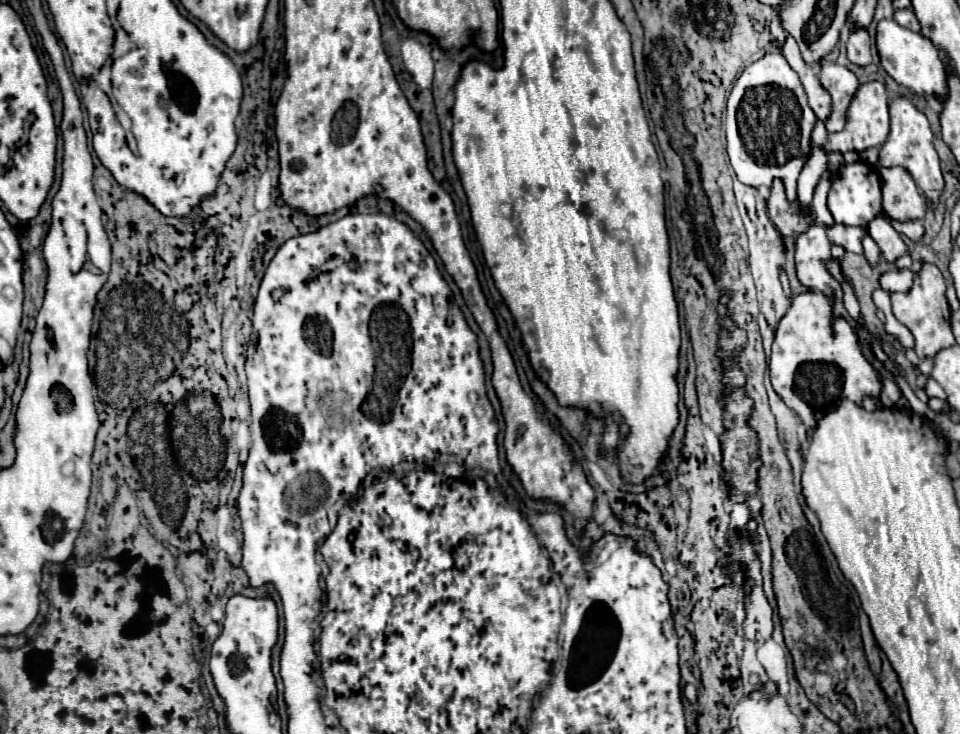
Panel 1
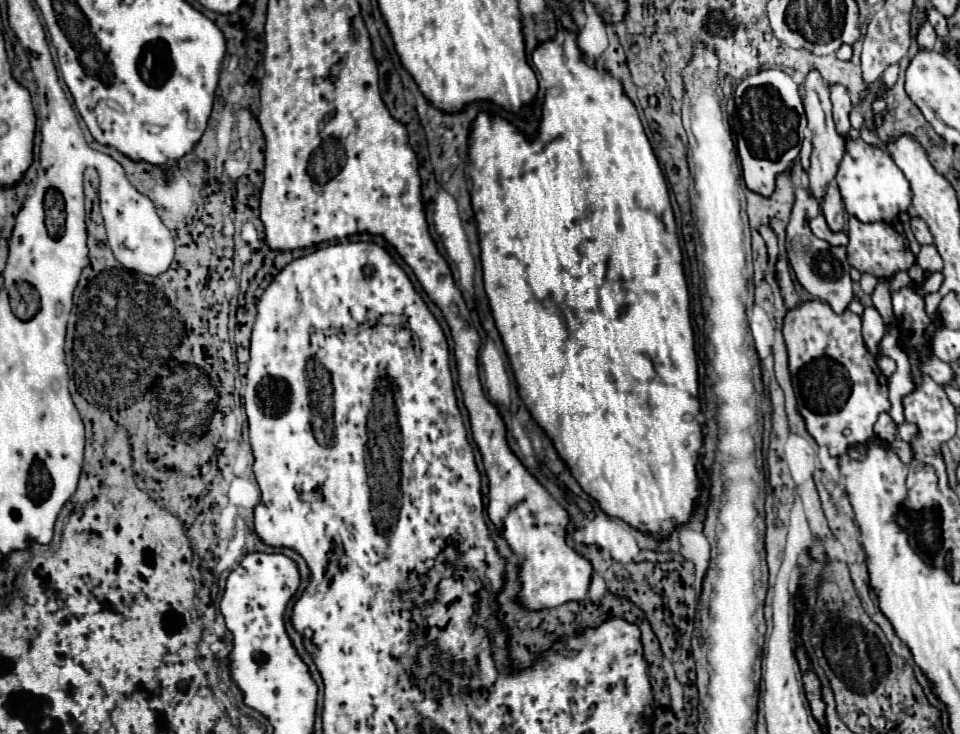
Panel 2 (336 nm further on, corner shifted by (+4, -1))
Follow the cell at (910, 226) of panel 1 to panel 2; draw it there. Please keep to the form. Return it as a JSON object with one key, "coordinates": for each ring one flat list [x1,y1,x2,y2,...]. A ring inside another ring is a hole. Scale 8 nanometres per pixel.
{"coordinates":[[923,245,917,255,917,263,929,273,941,272,943,269,943,260,935,249,935,245]]}

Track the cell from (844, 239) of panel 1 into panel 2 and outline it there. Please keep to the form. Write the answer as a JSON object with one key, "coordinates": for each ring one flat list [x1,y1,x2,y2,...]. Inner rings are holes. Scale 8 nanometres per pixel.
{"coordinates":[[849,217,849,245,847,261,861,273,869,273,877,279,891,279,899,271,907,271,915,263,915,255,909,249,905,235,897,233,889,223,859,223,859,219]]}

